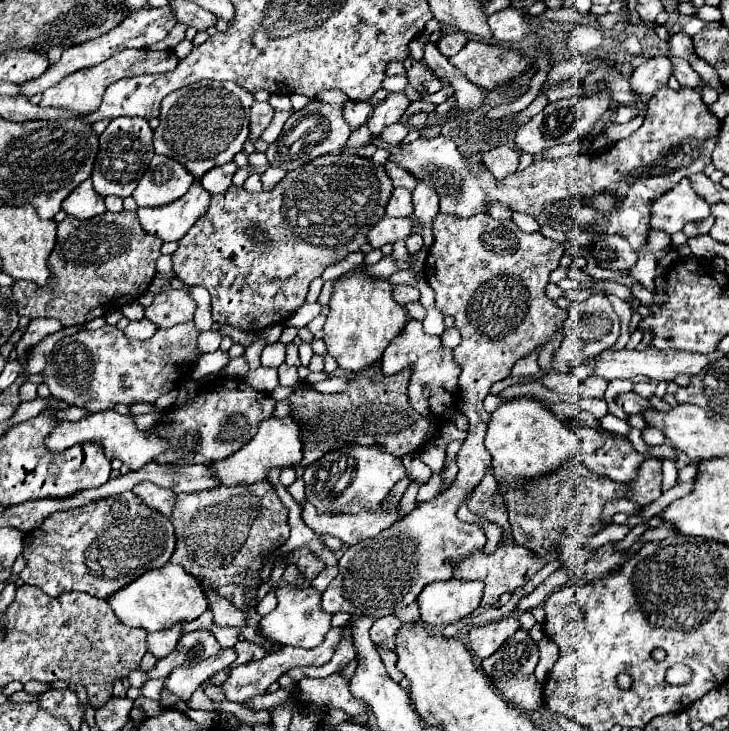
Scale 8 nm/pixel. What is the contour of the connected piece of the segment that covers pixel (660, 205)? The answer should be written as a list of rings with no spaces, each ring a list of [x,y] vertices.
[[[682,179],[676,187],[652,201],[650,213],[650,231],[660,229],[674,235],[682,231],[686,223],[710,217],[710,205],[692,191],[688,179]]]

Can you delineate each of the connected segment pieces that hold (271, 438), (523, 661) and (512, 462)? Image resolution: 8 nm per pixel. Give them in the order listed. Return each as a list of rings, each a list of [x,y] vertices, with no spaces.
[[[294,415],[288,417],[268,417],[260,423],[260,431],[236,453],[228,459],[220,459],[212,463],[212,475],[220,481],[220,485],[236,487],[236,485],[252,485],[264,481],[272,469],[278,467],[292,467],[298,465],[304,457],[304,443],[302,443],[302,425]]]
[[[516,631],[510,639],[502,643],[502,647],[482,661],[484,673],[492,679],[494,689],[502,695],[502,699],[526,713],[542,713],[542,685],[534,677],[534,667],[538,663],[538,647],[528,637],[526,631]]]
[[[516,397],[504,401],[490,417],[488,433],[486,433],[486,449],[492,455],[494,477],[500,479],[532,479],[542,477],[556,467],[570,455],[574,455],[580,447],[576,433],[570,429],[566,421],[560,421],[548,407],[542,403]]]

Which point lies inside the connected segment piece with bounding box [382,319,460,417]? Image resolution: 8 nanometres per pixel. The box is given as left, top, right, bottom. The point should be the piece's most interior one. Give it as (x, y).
(433, 387)

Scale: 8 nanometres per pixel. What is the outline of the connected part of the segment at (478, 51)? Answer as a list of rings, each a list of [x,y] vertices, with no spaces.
[[[470,39],[462,51],[452,55],[450,63],[486,91],[504,81],[516,79],[528,69],[528,63],[520,57],[520,53],[476,39]]]

